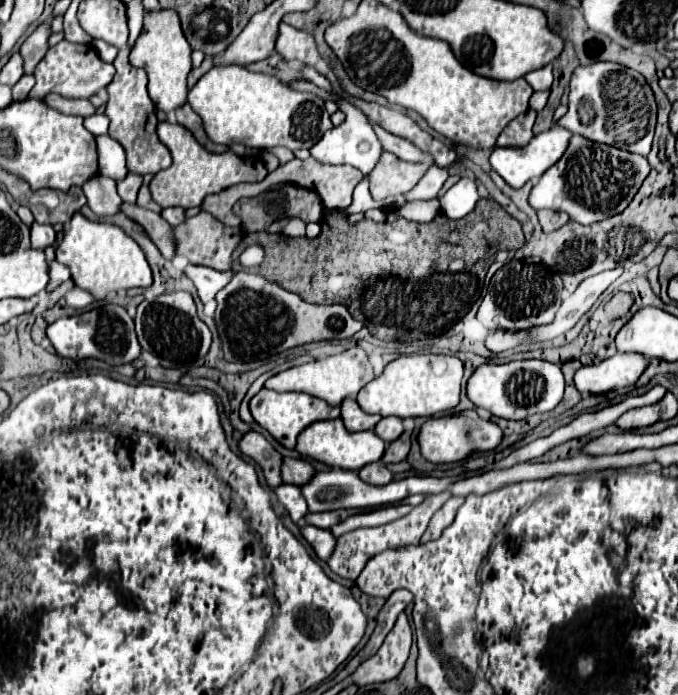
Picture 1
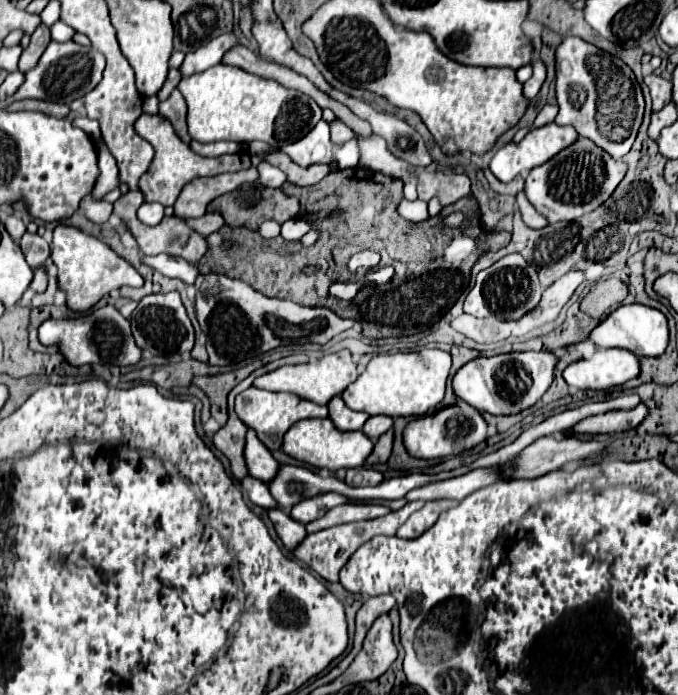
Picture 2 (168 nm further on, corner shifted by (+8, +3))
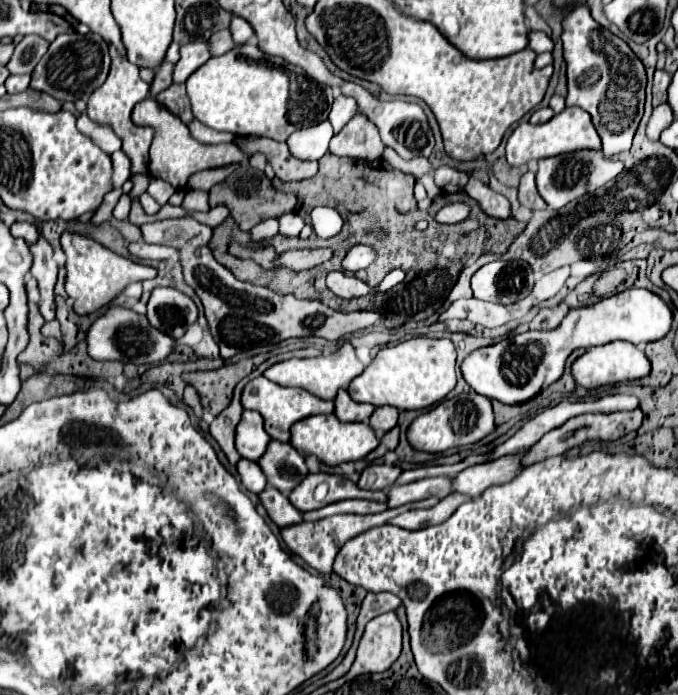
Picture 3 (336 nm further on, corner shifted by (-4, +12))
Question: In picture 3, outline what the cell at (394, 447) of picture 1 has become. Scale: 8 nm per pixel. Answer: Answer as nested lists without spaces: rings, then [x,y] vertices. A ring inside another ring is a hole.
[[[398,426],[392,428],[390,432],[386,432],[386,434],[382,436],[382,440],[380,440],[380,446],[378,446],[374,452],[370,452],[370,454],[366,456],[366,460],[374,460],[374,458],[384,456],[384,454],[390,452],[390,450],[396,450],[396,446],[398,446],[398,434],[400,434]]]

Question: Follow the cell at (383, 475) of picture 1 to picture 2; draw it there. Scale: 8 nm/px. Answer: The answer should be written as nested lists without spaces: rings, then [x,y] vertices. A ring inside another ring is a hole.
[[[354,467],[348,469],[346,473],[346,483],[350,487],[366,487],[366,485],[378,485],[382,481],[382,473],[376,469],[366,469],[366,467]]]

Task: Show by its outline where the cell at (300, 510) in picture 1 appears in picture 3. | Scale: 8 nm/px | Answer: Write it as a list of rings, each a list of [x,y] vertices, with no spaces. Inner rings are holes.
[[[242,458],[242,460],[238,462],[238,474],[240,474],[240,478],[242,478],[242,484],[244,484],[250,492],[260,494],[260,492],[264,490],[264,486],[266,486],[266,476],[264,476],[264,472],[260,470],[258,462],[244,460],[244,458]]]

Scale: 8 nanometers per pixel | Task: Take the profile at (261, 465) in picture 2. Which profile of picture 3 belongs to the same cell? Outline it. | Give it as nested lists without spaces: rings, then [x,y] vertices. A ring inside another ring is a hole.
[[[244,410],[242,420],[236,428],[236,448],[238,448],[240,456],[254,460],[254,462],[260,460],[260,456],[264,456],[270,440],[272,438],[264,432],[264,420],[262,420],[260,412]]]

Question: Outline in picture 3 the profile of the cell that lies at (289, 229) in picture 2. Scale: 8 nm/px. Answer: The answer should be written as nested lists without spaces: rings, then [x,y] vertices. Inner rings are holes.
[[[298,212],[284,214],[278,218],[278,222],[280,222],[280,234],[284,234],[284,236],[298,236],[300,230],[304,228],[304,220]]]

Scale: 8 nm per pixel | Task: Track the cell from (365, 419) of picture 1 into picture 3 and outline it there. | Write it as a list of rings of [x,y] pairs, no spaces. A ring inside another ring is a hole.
[[[340,390],[338,392],[334,404],[336,404],[334,414],[342,422],[366,422],[372,416],[372,412],[374,412],[374,406],[372,404],[354,402],[346,390]]]

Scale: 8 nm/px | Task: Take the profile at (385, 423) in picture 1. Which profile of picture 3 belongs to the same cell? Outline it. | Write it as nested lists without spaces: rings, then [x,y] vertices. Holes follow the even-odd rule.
[[[380,406],[374,410],[372,418],[370,418],[370,426],[374,428],[374,432],[378,436],[386,434],[388,430],[392,430],[398,422],[398,410],[392,406]]]

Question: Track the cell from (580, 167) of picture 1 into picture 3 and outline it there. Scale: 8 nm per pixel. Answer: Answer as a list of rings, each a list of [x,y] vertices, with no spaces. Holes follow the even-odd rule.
[[[576,150],[570,154],[560,154],[554,158],[544,158],[538,162],[536,172],[536,184],[540,196],[546,200],[546,204],[554,210],[566,206],[568,202],[582,198],[588,192],[594,192],[602,188],[606,182],[614,180],[624,170],[624,162],[614,162],[608,156],[604,156],[602,150]]]

